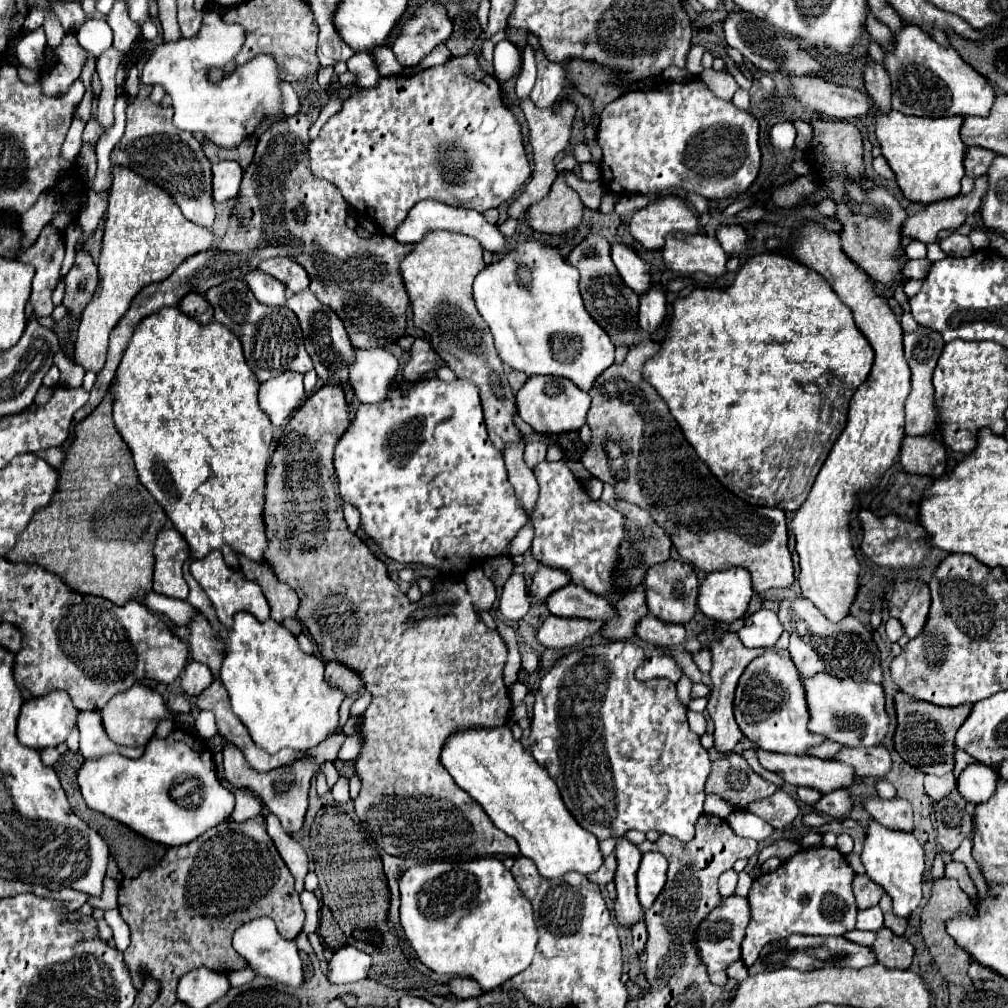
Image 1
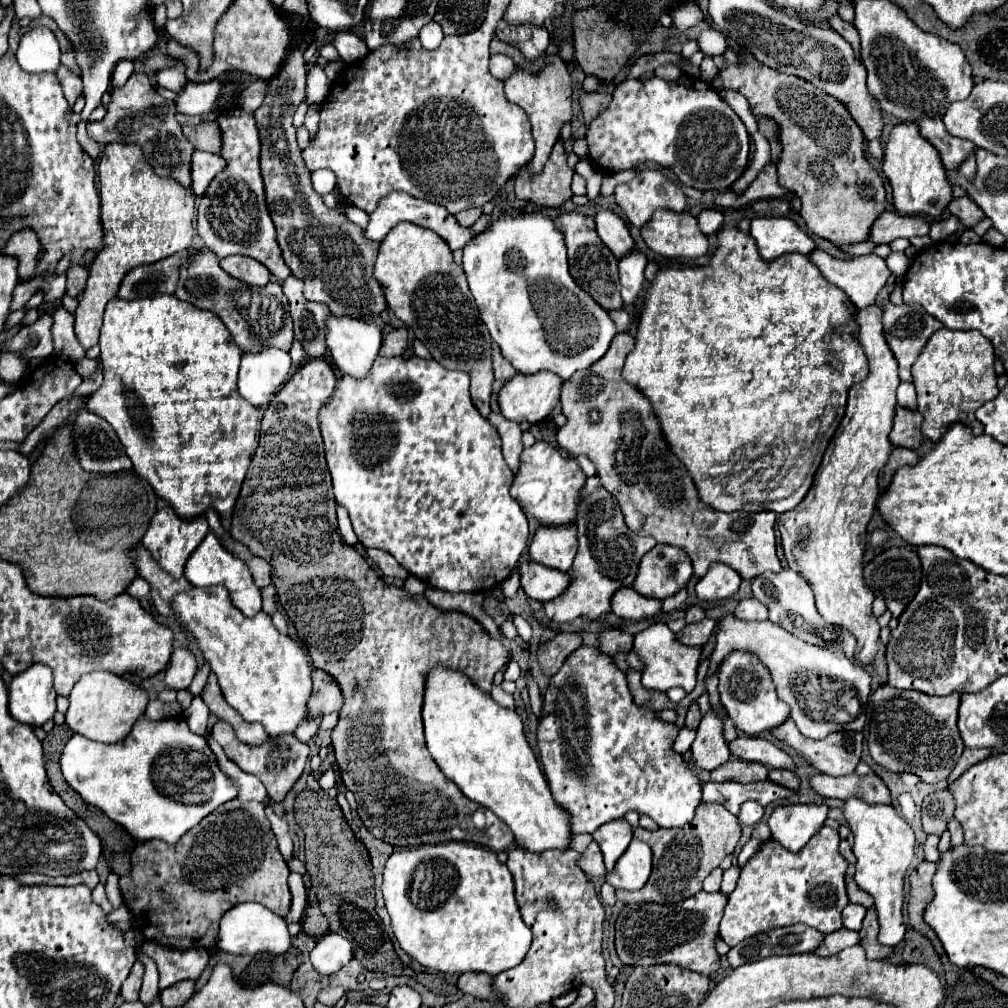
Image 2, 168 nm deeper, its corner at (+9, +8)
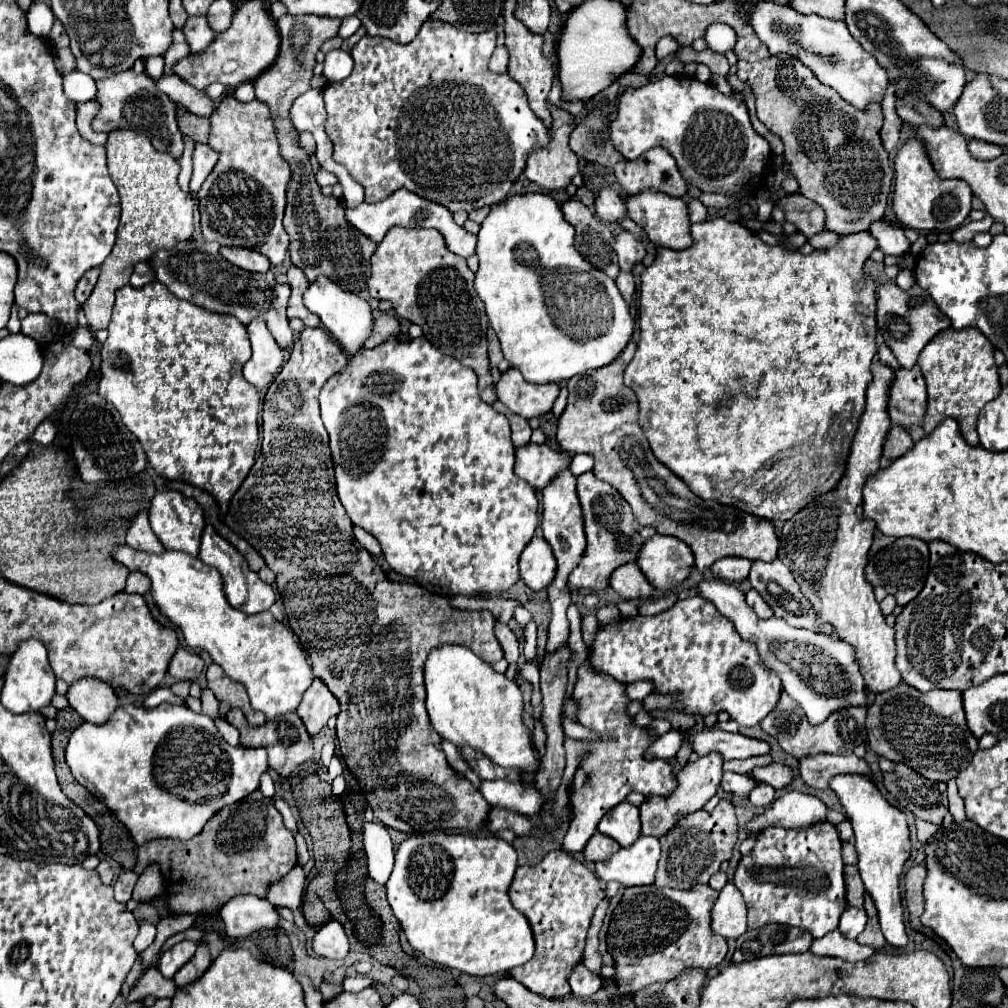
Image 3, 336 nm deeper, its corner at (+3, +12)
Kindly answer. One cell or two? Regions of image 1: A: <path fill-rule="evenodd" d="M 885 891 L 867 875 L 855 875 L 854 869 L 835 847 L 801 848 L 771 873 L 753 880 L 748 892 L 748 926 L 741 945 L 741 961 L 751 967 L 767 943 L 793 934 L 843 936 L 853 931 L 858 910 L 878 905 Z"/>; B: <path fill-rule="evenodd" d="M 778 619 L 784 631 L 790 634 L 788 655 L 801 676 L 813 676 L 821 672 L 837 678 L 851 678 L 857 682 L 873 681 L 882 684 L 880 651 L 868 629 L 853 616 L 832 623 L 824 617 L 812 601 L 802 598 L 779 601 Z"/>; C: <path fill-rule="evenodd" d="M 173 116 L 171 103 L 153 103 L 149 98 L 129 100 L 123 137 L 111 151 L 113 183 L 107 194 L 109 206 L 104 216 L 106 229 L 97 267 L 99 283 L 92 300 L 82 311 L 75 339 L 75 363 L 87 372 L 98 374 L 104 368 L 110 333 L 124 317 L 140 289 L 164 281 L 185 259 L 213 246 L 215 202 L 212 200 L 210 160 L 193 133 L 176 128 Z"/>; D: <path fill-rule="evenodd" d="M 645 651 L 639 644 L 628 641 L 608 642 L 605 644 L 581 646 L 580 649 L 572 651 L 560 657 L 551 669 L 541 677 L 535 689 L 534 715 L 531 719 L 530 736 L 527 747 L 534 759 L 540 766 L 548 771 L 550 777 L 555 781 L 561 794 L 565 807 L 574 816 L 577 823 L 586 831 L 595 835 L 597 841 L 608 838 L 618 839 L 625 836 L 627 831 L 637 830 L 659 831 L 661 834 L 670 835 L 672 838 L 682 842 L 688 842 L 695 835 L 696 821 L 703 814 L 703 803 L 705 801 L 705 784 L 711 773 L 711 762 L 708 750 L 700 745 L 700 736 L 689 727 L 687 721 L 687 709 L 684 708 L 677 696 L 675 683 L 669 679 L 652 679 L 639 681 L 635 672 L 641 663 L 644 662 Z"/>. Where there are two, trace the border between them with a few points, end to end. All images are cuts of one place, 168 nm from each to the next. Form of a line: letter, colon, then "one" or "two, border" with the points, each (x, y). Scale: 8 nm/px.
A: two, border (855, 875), (851, 884), (855, 904), (859, 909)
B: one
C: two, border (113, 166), (127, 166), (149, 179), (175, 202), (187, 220), (212, 229)
D: one

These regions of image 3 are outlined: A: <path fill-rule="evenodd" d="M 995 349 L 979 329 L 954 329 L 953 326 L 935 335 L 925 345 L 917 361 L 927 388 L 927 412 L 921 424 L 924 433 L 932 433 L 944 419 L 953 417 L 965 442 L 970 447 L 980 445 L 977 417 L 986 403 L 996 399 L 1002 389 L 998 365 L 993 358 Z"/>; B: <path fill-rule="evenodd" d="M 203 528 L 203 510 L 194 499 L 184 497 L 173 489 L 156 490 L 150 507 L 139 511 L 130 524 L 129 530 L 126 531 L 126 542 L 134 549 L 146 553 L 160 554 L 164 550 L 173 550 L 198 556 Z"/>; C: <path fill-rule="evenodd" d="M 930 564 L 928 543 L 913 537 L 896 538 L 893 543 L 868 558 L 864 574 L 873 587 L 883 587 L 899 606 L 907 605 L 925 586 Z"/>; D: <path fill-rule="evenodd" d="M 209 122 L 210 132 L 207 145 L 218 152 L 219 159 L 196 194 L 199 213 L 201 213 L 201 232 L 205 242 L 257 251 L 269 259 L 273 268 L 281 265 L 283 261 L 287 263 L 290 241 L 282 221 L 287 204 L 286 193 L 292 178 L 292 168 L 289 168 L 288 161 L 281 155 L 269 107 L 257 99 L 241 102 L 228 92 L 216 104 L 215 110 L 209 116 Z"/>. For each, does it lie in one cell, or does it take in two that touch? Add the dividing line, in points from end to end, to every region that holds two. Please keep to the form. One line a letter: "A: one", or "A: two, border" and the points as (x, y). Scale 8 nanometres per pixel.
A: one
B: two, border (148, 508), (147, 519), (150, 528), (164, 549)
C: one
D: one

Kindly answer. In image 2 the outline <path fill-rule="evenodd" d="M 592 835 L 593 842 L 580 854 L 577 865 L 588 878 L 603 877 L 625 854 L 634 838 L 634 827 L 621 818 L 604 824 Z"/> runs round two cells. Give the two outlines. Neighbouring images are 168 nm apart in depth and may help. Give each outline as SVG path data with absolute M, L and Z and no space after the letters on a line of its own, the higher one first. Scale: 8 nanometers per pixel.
M625 818L610 821L595 831L593 840L598 843L606 872L613 871L634 838L634 827Z
M593 840L587 850L580 854L579 868L588 878L603 877L606 875L604 857L597 842Z

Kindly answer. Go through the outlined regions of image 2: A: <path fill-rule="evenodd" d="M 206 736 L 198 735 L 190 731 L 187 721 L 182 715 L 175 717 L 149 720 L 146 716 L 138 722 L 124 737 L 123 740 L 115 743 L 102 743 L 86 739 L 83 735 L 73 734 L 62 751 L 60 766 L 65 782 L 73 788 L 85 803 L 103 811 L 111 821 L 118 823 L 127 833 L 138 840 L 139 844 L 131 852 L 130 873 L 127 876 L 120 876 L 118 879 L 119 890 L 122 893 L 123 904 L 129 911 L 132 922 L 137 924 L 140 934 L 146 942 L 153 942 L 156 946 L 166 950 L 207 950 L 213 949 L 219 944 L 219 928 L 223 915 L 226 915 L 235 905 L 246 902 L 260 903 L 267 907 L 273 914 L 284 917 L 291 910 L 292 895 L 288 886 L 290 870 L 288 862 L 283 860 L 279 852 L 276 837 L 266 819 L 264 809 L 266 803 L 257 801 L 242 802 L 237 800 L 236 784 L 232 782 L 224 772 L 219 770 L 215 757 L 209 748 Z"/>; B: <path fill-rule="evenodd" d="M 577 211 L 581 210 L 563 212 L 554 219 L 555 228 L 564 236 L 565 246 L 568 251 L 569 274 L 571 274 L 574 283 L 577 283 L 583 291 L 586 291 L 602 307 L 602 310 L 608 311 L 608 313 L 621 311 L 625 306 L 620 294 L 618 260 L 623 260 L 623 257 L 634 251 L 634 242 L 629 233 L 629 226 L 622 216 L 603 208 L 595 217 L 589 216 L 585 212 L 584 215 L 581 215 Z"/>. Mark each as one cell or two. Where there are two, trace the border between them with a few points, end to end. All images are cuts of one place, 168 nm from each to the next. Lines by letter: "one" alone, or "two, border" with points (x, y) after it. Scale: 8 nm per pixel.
A: two, border (236, 798), (217, 806), (173, 843), (157, 838), (139, 843)
B: two, border (593, 217), (595, 229), (600, 240), (618, 259)

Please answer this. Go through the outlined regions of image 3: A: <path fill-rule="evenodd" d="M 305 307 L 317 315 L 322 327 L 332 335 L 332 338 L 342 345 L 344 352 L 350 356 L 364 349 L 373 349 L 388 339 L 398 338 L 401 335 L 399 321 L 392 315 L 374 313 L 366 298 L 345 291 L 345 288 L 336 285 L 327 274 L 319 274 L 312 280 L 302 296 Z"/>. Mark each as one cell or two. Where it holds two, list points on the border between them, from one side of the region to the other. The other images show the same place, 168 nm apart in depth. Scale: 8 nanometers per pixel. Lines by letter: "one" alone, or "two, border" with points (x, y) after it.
A: two, border (375, 313), (372, 320), (372, 328), (363, 342), (364, 347)

